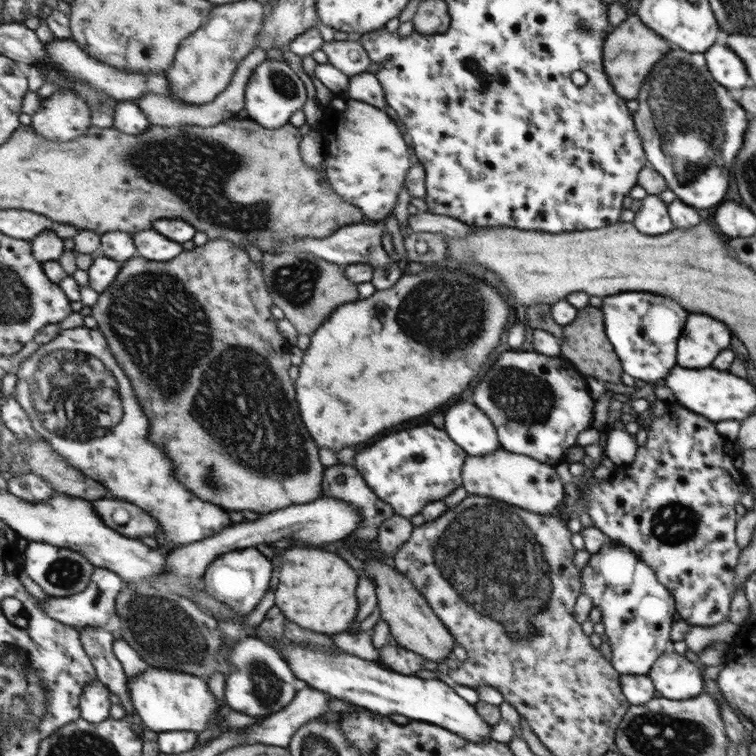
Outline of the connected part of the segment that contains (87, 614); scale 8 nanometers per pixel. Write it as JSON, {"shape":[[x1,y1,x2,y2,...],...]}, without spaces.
{"shape":[[96,567,89,586,79,594,66,597,48,596,48,599,41,601,44,612,69,626,83,628,94,626,99,628,105,626,113,616,117,615,117,600,120,592,126,586,126,581,122,576,108,568]]}

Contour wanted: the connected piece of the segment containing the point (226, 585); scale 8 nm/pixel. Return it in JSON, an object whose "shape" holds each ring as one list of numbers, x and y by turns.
{"shape":[[255,547,231,550,227,554,222,554,209,565,203,581,209,593,215,595,227,606,231,606,238,614,247,616,261,604,267,590,271,588,273,568,275,566,271,564,271,560,265,554,261,554]]}

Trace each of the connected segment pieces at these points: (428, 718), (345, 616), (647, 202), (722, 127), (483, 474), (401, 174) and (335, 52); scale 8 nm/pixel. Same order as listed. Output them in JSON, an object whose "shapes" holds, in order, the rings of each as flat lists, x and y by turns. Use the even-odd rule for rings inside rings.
{"shapes":[[[274,642,285,662,292,667,296,679,304,686,316,689,329,697,339,698,349,704,369,710,373,714,402,715,410,721,432,723,470,742,488,742,491,728,477,715,476,708,438,679,422,680,415,675,401,675,379,663,357,658,337,650,301,647,294,642],[315,648,315,650,313,650]],[[325,547,325,552,309,548,293,548,285,552,285,564,281,568,281,584,277,590,277,606,285,612,285,616,291,622,297,622,305,630,329,636,339,634,343,630,347,631,347,626,351,625,353,618,356,618,355,584,357,584,355,572,341,558,335,556,331,547]],[[647,195,642,200,641,208,634,213,631,222,637,231,648,236,658,236,675,228,667,204,661,202,657,195]],[[673,47,640,86,638,108,632,113,645,138,648,166,664,179,676,199,700,212,721,202,727,192,728,156,740,149,748,128,748,112,719,84,708,71,703,53]],[[498,449,496,453,481,456,467,456,461,467,462,487,469,495,481,495,483,497,501,500,523,510,532,511,533,514,547,514,561,502,563,488,561,480,555,474,551,465,539,462,522,454,513,454,511,451]],[[333,98,329,106,343,110,337,118,337,126,331,136,323,136,327,152,323,156,325,176,341,199,353,204,363,212,370,223,381,222,392,213,397,190,409,169,409,150,403,142,394,120,381,110,359,100]],[[357,39,323,41,320,46,328,58,328,63,345,76,355,76,372,69,365,49]]]}

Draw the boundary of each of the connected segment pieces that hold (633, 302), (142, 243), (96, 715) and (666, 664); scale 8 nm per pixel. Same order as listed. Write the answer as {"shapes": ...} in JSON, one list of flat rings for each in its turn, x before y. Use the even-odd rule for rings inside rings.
{"shapes":[[[625,291,602,297,604,333,624,366,625,374,651,384,663,380,676,365,676,342,683,335,688,313,679,303,648,291]],[[155,229,145,230,134,236,139,256,157,262,167,262,183,252,183,246,163,236]],[[98,679,91,682,80,697,81,718,101,724,111,717,111,691]],[[670,649,665,650,648,670,658,696,669,700,685,700,705,694,701,666,689,662]]]}

